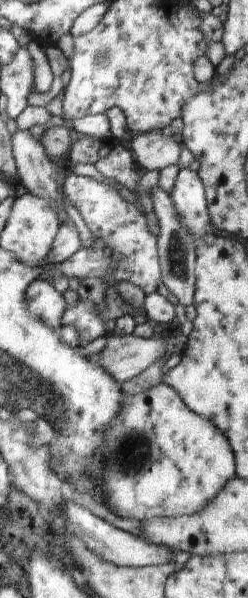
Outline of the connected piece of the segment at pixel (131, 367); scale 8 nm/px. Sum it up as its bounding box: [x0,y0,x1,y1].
[90,335,187,385]

